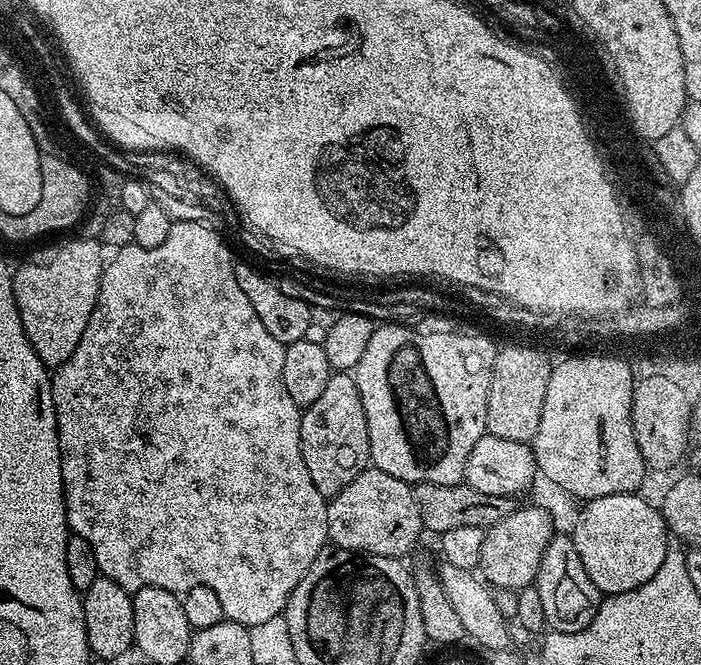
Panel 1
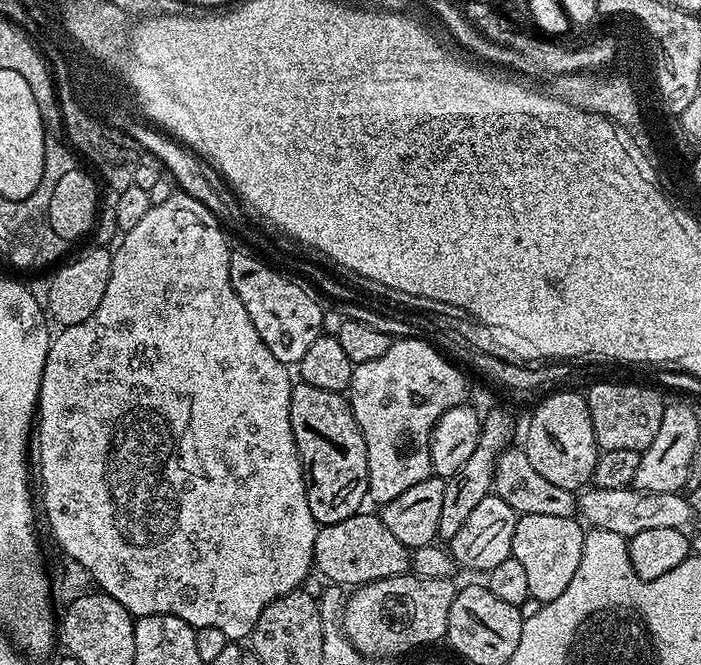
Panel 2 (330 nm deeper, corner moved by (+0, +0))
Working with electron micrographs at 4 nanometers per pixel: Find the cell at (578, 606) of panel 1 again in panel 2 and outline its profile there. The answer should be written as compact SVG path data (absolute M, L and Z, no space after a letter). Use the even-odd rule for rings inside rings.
M524 514L517 519L512 543L512 556L518 558L527 575L530 597L549 604L574 579L578 562L582 562L585 525L579 519L553 515Z

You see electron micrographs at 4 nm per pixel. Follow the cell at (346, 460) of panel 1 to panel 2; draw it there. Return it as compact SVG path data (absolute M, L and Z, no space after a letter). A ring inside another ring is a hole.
M293 383L290 426L304 467L310 514L314 514L317 525L342 522L342 518L355 516L366 504L368 459L366 438L362 438L362 430L347 399L338 392L318 390L318 386Z

